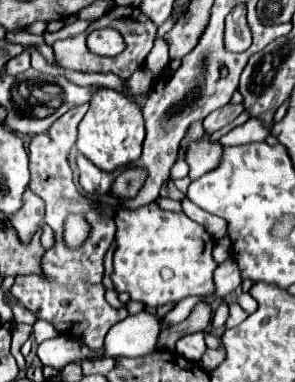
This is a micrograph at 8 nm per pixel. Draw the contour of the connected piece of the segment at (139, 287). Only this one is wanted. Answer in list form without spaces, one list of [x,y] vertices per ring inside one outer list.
[[[150,203],[134,211],[120,209],[116,213],[116,227],[118,227],[116,231],[118,249],[114,253],[114,271],[112,271],[114,291],[118,293],[126,291],[132,301],[140,301],[148,307],[160,307],[166,303],[182,301],[184,297],[190,295],[208,295],[208,297],[214,295],[212,271],[218,267],[218,263],[212,259],[214,241],[202,225],[188,219],[184,213],[162,211],[160,207],[156,207],[156,203]]]

